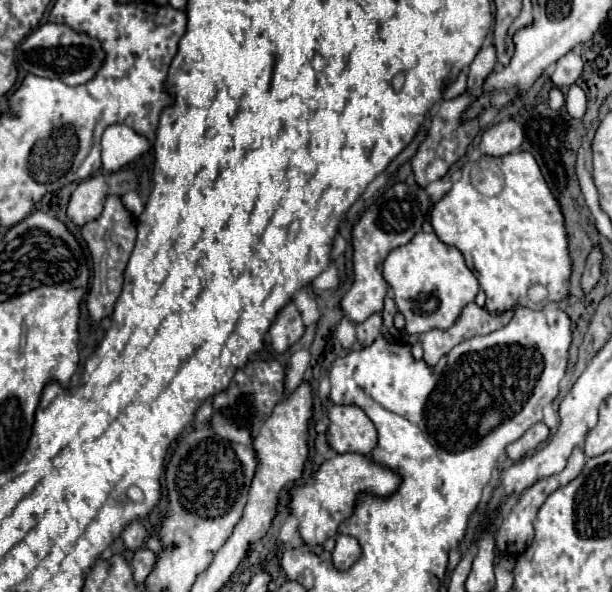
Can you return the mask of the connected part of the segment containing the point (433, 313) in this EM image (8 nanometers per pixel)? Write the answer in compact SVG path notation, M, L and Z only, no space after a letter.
M417 232L411 242L389 252L383 262L383 278L393 288L395 304L405 316L403 338L423 334L429 328L449 328L463 306L473 302L479 292L479 282L467 268L461 250L441 242L435 232Z

